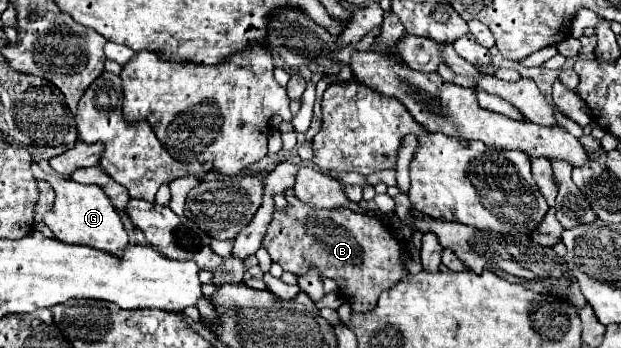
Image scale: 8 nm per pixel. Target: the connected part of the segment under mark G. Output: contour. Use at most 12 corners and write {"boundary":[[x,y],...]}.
{"boundary":[[52,177],[44,223],[68,245],[122,257],[120,215],[96,185]]}

